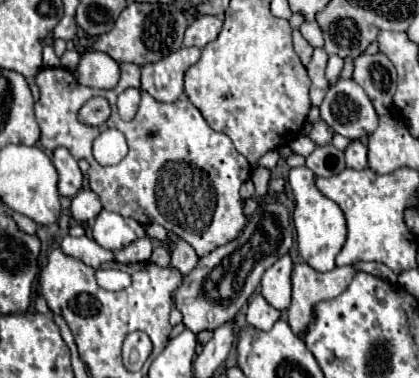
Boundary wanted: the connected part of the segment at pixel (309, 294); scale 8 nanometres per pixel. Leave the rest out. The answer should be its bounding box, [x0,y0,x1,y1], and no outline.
[288,262,358,334]

